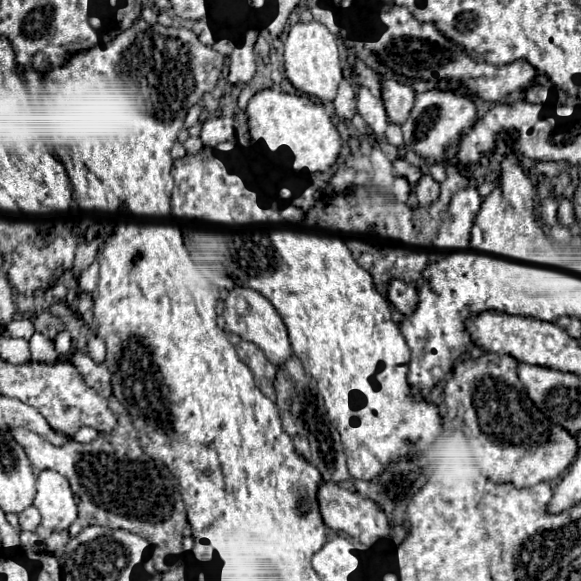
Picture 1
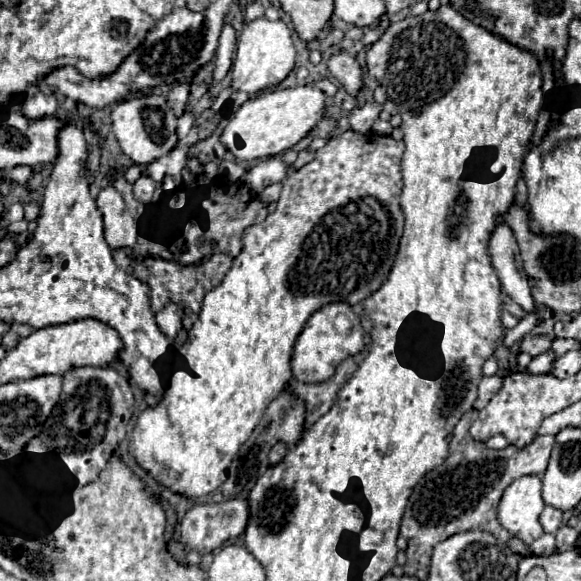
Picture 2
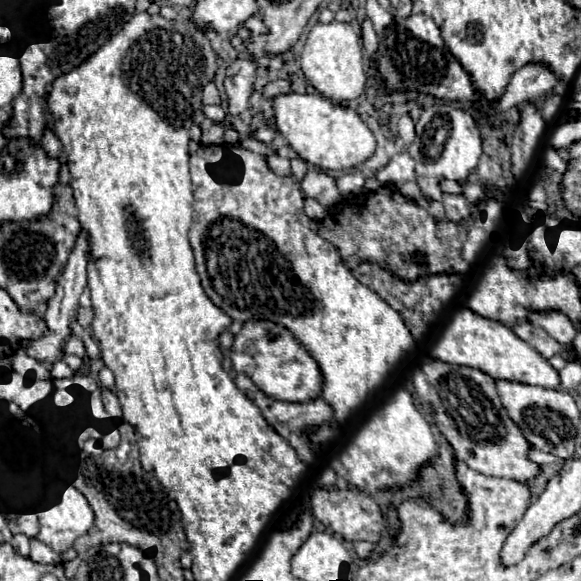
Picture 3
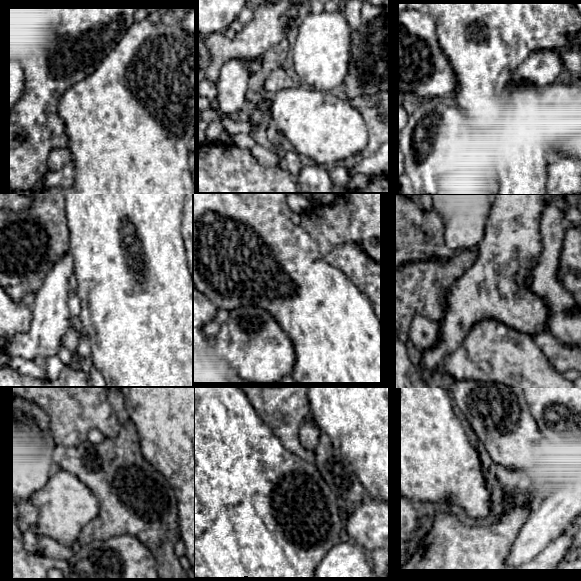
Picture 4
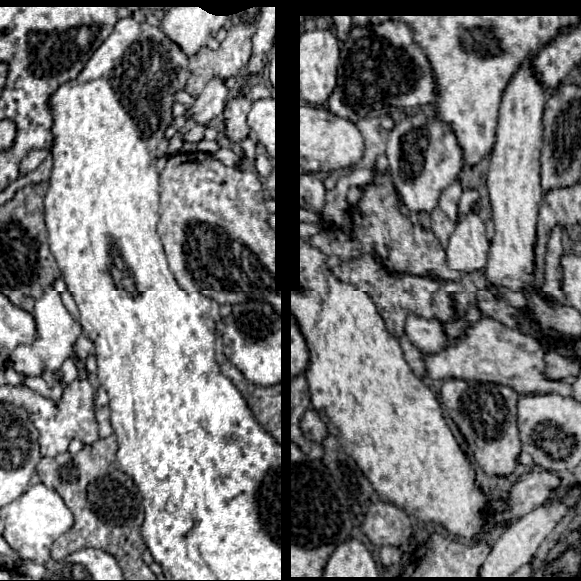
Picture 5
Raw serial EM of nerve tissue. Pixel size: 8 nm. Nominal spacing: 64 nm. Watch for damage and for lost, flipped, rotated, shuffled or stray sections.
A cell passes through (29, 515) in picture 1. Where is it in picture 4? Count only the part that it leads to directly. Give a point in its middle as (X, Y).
(27, 511)

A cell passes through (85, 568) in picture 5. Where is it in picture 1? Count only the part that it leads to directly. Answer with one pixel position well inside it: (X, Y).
(108, 569)

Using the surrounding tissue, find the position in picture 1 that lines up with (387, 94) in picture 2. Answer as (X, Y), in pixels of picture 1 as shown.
(192, 109)

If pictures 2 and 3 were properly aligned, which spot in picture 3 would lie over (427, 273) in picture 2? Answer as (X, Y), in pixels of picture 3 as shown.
(164, 282)

